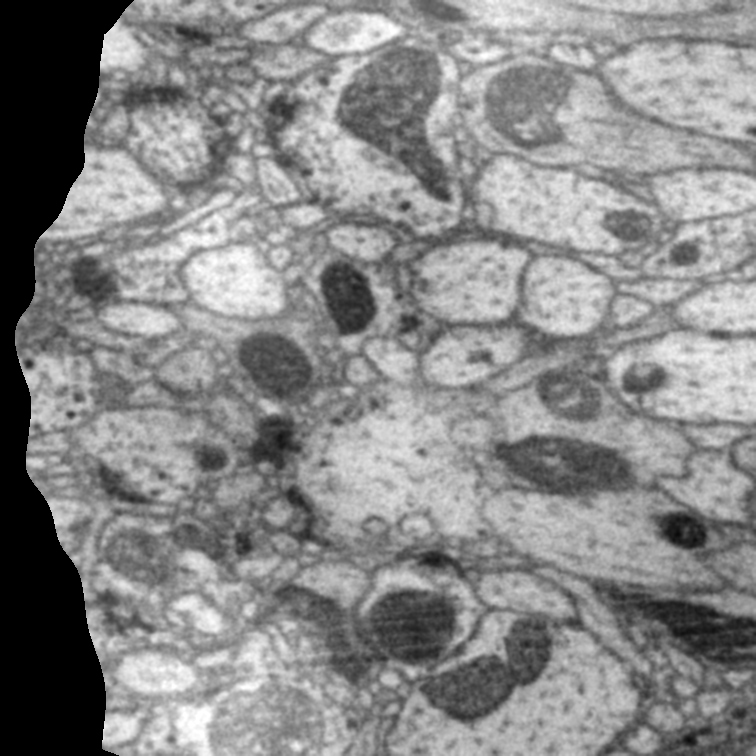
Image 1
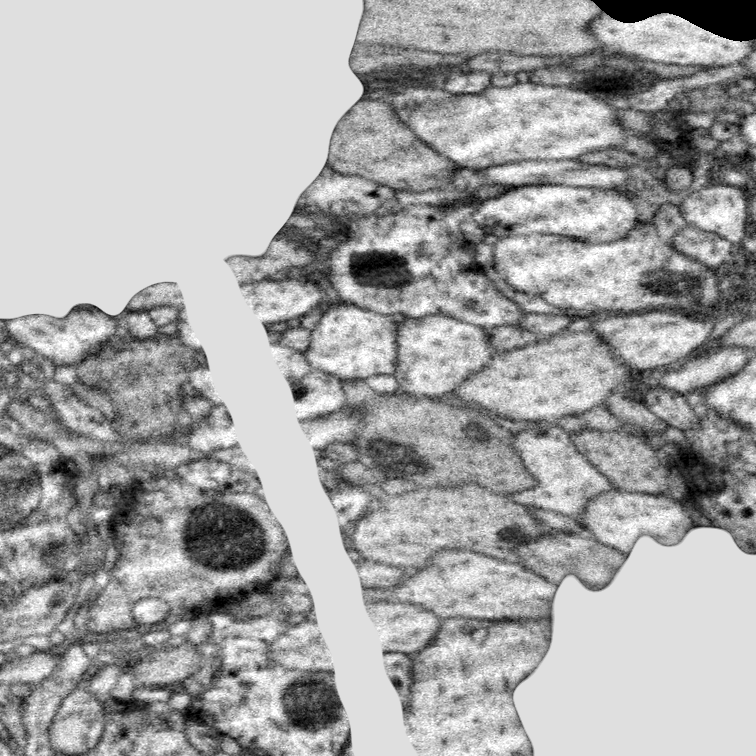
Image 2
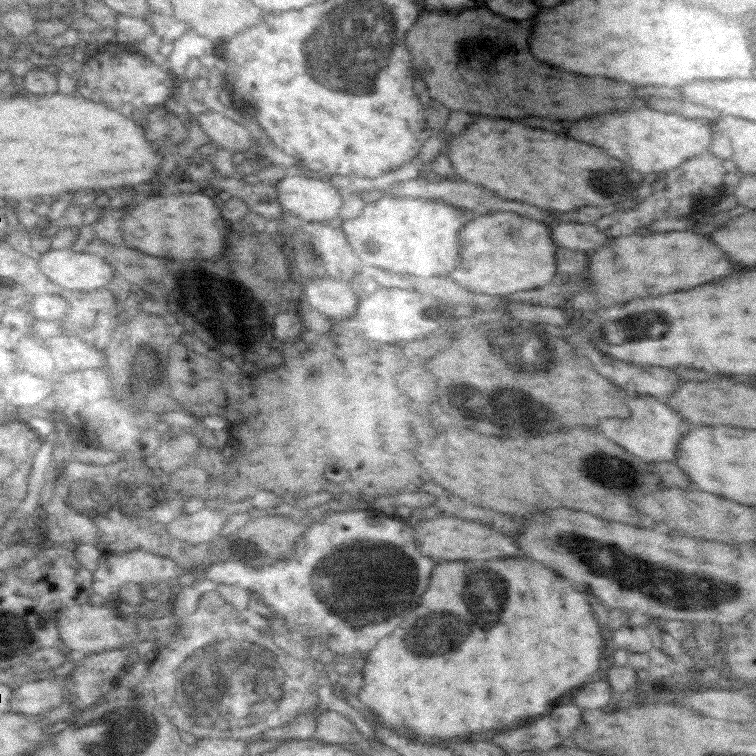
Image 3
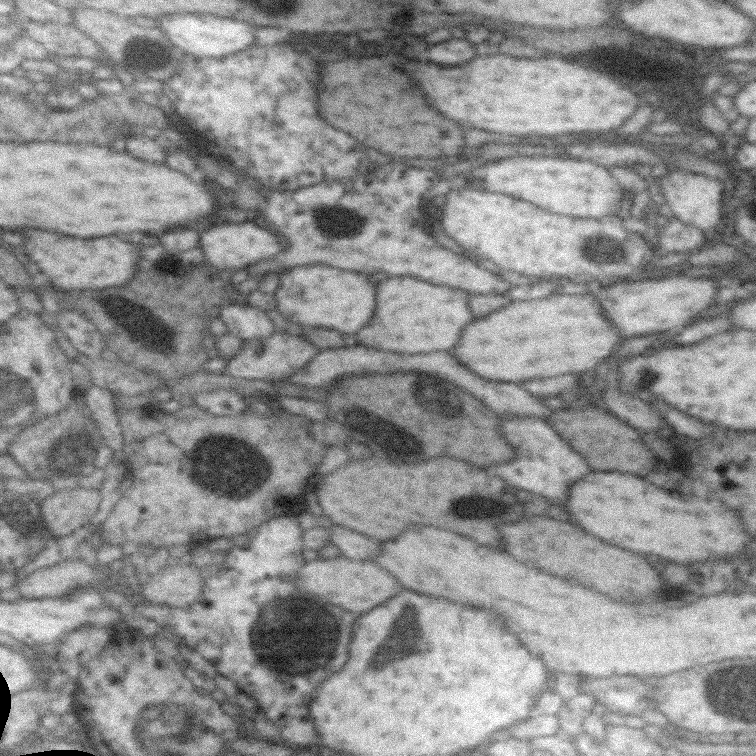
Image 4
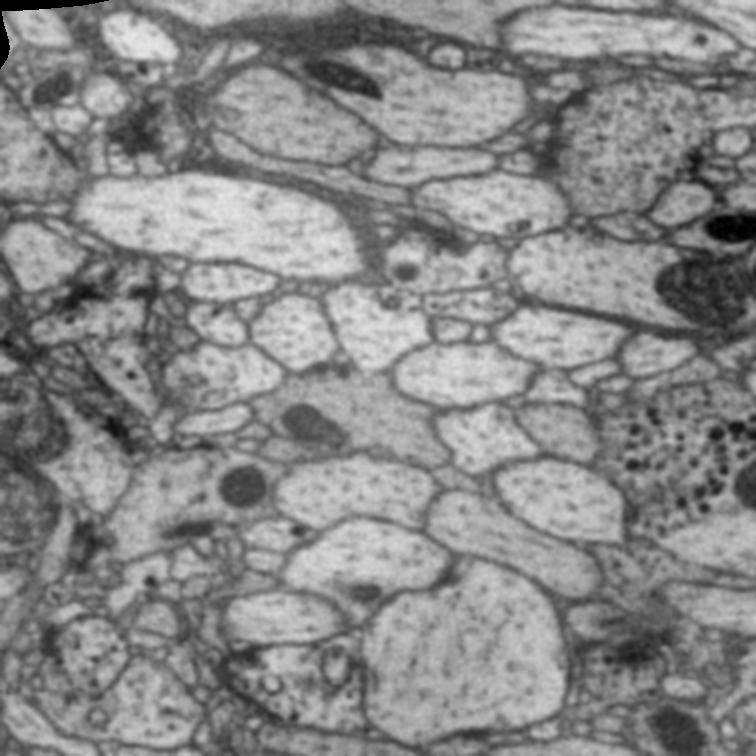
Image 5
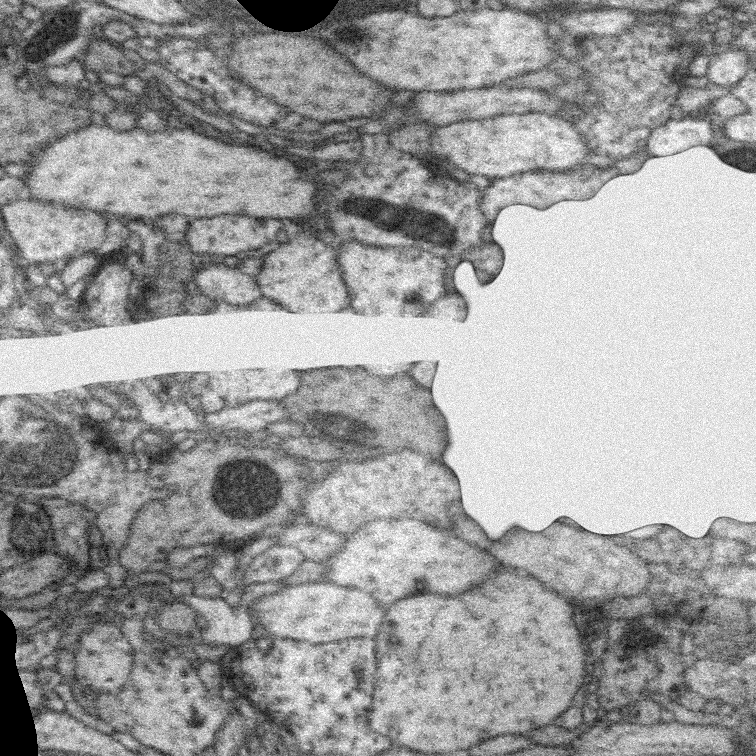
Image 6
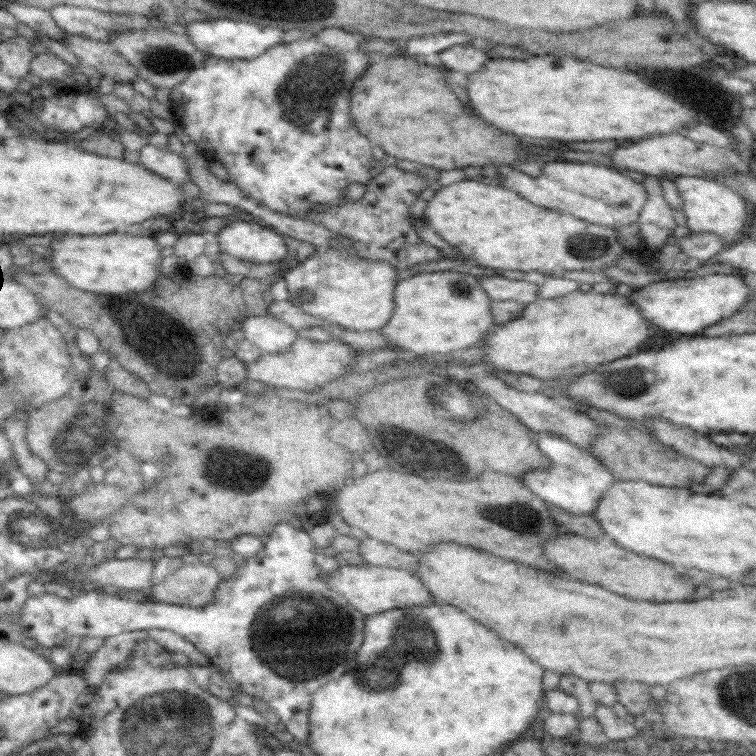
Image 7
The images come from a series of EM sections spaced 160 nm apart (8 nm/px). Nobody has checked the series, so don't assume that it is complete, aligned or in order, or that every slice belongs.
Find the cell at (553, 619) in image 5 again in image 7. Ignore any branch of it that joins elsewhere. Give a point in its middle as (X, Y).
(433, 693)

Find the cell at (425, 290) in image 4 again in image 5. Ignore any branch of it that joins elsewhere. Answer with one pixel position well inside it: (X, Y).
(377, 326)

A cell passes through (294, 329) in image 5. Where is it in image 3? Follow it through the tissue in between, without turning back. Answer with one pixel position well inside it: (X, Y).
(409, 236)

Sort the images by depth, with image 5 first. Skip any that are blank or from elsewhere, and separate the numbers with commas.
5, 6, 2, 4, 7, 3, 1

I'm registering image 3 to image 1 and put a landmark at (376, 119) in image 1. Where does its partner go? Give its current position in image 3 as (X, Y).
(339, 75)

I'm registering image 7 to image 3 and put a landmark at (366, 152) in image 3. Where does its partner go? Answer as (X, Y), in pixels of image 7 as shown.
(326, 204)

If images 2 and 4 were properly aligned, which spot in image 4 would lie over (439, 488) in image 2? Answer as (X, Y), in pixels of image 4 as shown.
(382, 448)

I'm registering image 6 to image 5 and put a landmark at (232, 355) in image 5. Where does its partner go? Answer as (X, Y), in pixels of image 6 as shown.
(225, 307)

